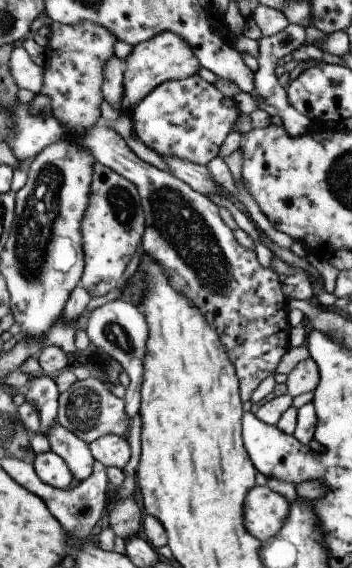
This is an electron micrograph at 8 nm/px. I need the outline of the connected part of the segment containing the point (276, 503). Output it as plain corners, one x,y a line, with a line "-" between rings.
256,485
251,488
251,492
247,492
247,498
243,502
245,530
259,540
267,540
269,536
275,536
279,532
288,509
289,502
283,496
267,486

